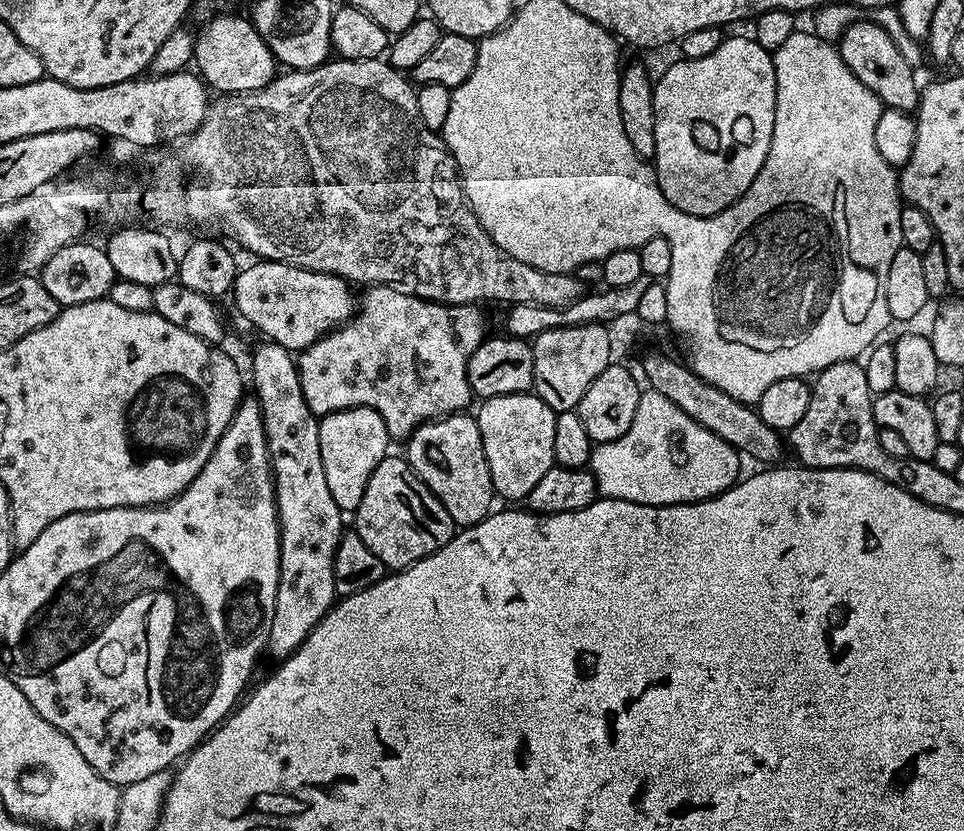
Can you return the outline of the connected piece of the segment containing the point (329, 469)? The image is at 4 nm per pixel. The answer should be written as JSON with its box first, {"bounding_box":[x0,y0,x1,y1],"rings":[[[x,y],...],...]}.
{"bounding_box":[319,408,390,513],"rings":[[[344,408],[340,412],[332,412],[328,416],[319,417],[320,445],[322,446],[322,470],[326,470],[326,482],[330,485],[330,495],[338,502],[341,513],[355,513],[362,502],[362,494],[366,494],[366,482],[370,482],[370,474],[389,455],[390,437],[386,430],[386,422],[374,410],[369,408]]]}

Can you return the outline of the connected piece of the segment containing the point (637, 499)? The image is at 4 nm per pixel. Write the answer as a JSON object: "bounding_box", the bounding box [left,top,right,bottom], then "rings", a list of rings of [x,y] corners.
{"bounding_box":[590,390,741,508],"rings":[[[644,390],[638,410],[634,410],[630,430],[626,430],[622,438],[614,438],[614,442],[596,444],[590,470],[601,497],[661,508],[720,496],[741,479],[740,460],[740,452],[684,413],[674,402],[660,393]]]}

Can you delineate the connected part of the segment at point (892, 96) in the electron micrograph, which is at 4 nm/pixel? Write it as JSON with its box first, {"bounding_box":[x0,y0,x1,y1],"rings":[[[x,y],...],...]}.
{"bounding_box":[839,19,922,113],"rings":[[[857,19],[839,38],[840,57],[846,66],[850,66],[854,78],[874,93],[884,108],[915,113],[920,107],[922,88],[919,83],[916,85],[916,72],[890,33],[888,28],[878,26],[875,19]]]}

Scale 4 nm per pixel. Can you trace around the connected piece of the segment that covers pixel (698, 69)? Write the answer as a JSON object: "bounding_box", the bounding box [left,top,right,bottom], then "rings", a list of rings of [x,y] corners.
{"bounding_box":[654,36,776,216],"rings":[[[731,36],[725,38],[714,50],[714,54],[706,54],[706,58],[693,60],[677,59],[677,64],[672,64],[665,70],[654,84],[654,138],[656,139],[656,154],[654,167],[660,188],[664,196],[678,210],[691,216],[713,216],[726,210],[735,197],[741,196],[748,189],[750,182],[758,178],[758,170],[762,170],[762,162],[766,162],[766,154],[770,150],[770,138],[774,134],[774,106],[776,105],[776,71],[772,61],[773,53],[767,52],[754,38],[748,40],[744,36]]]}

